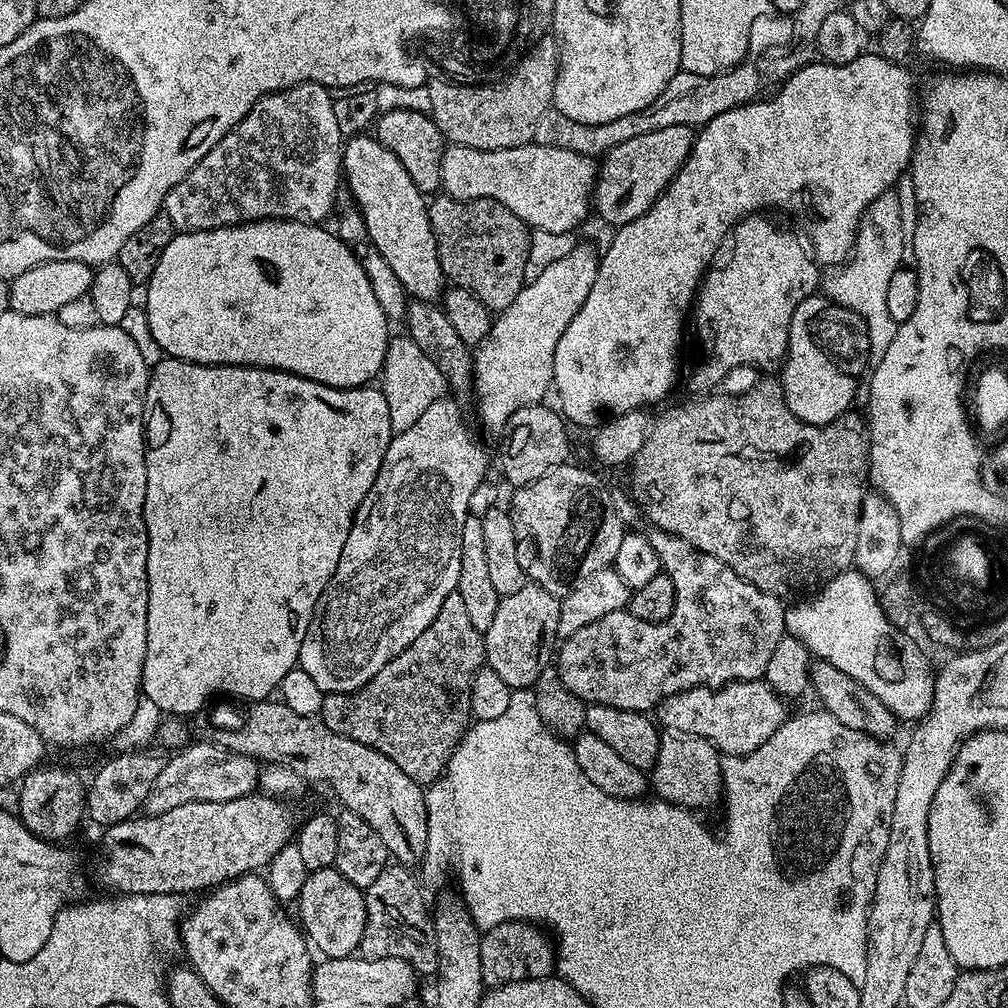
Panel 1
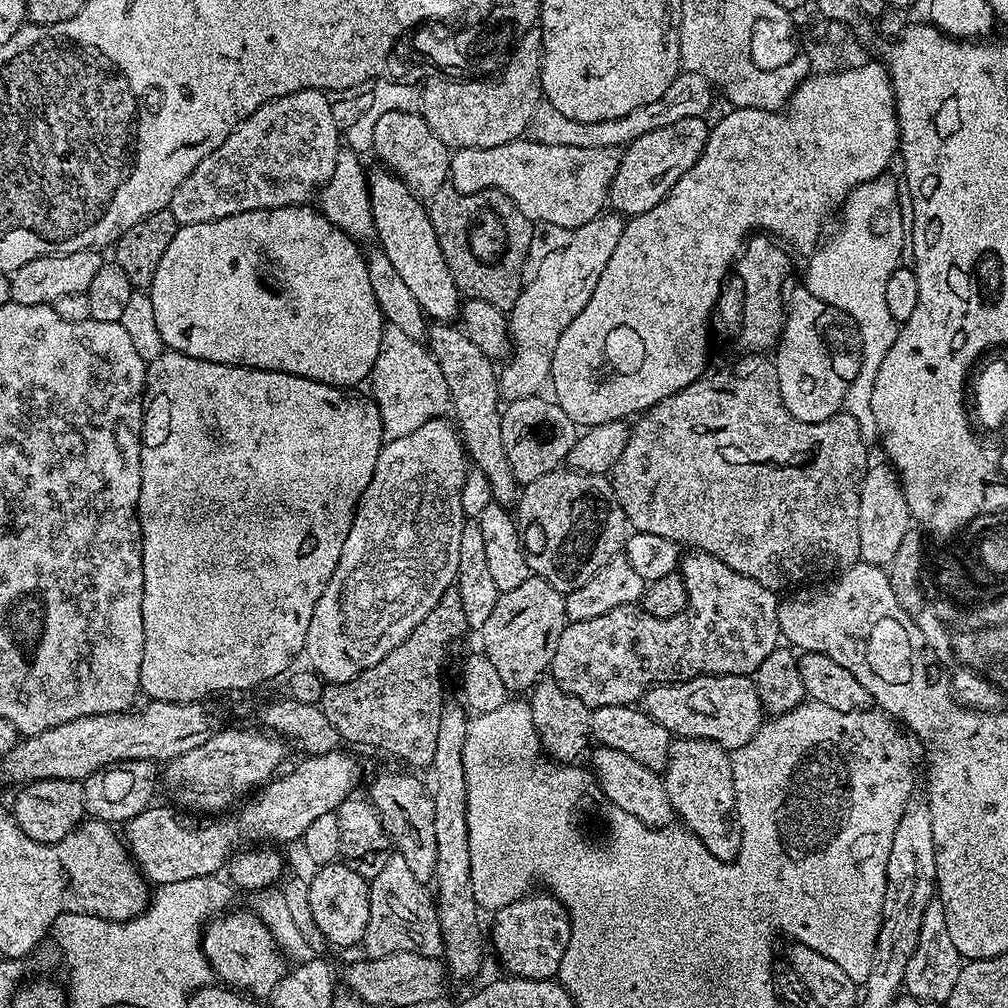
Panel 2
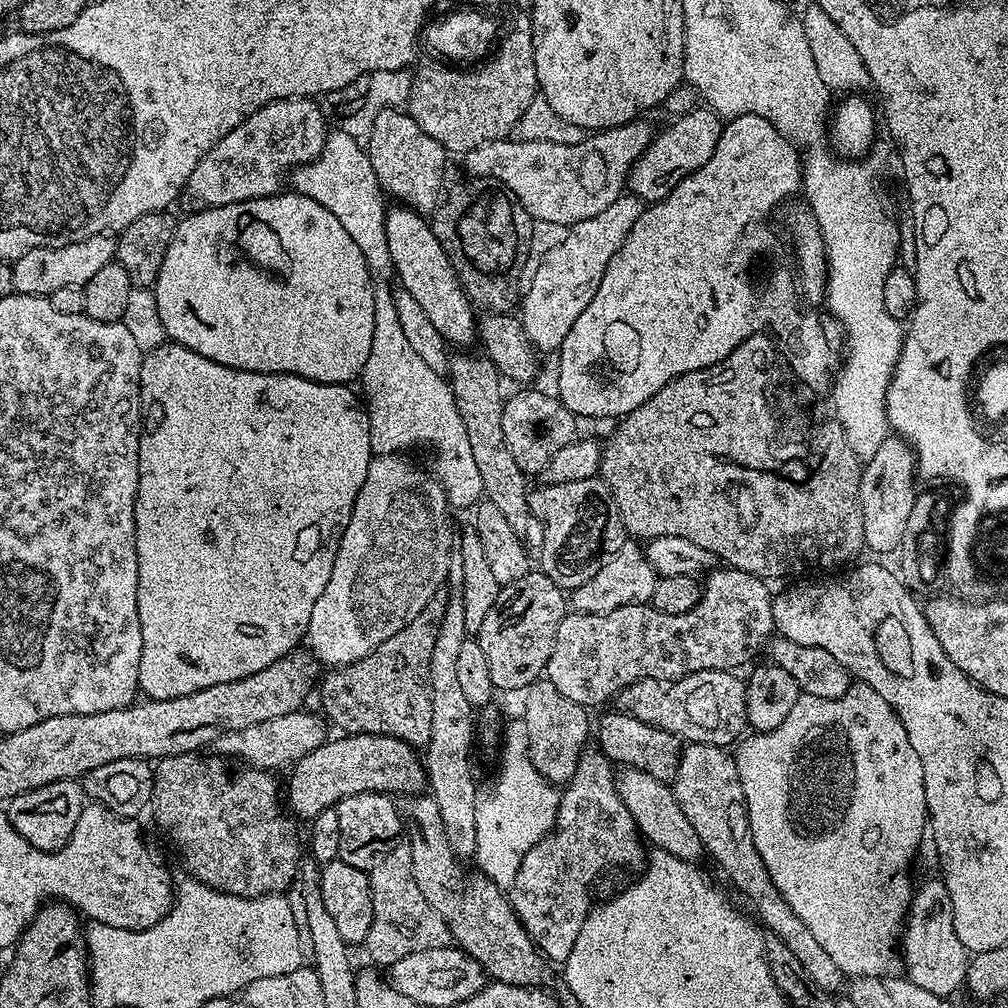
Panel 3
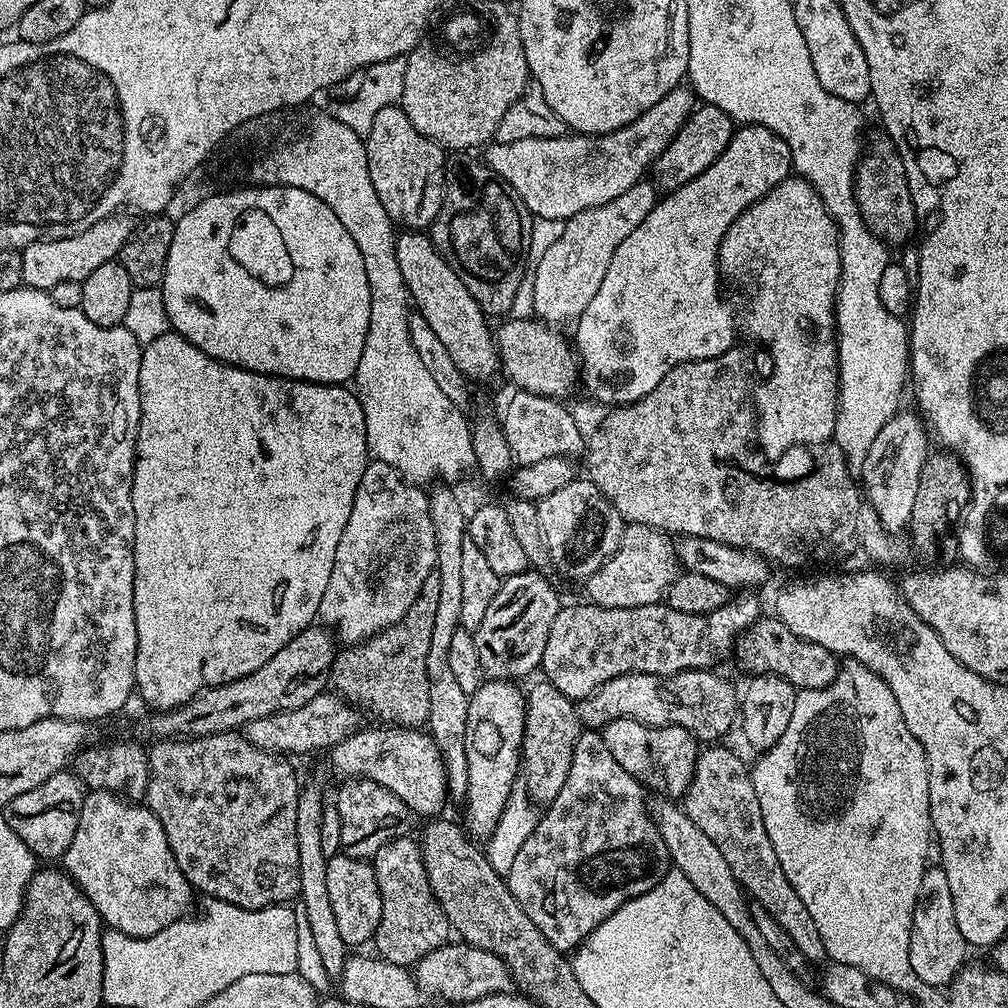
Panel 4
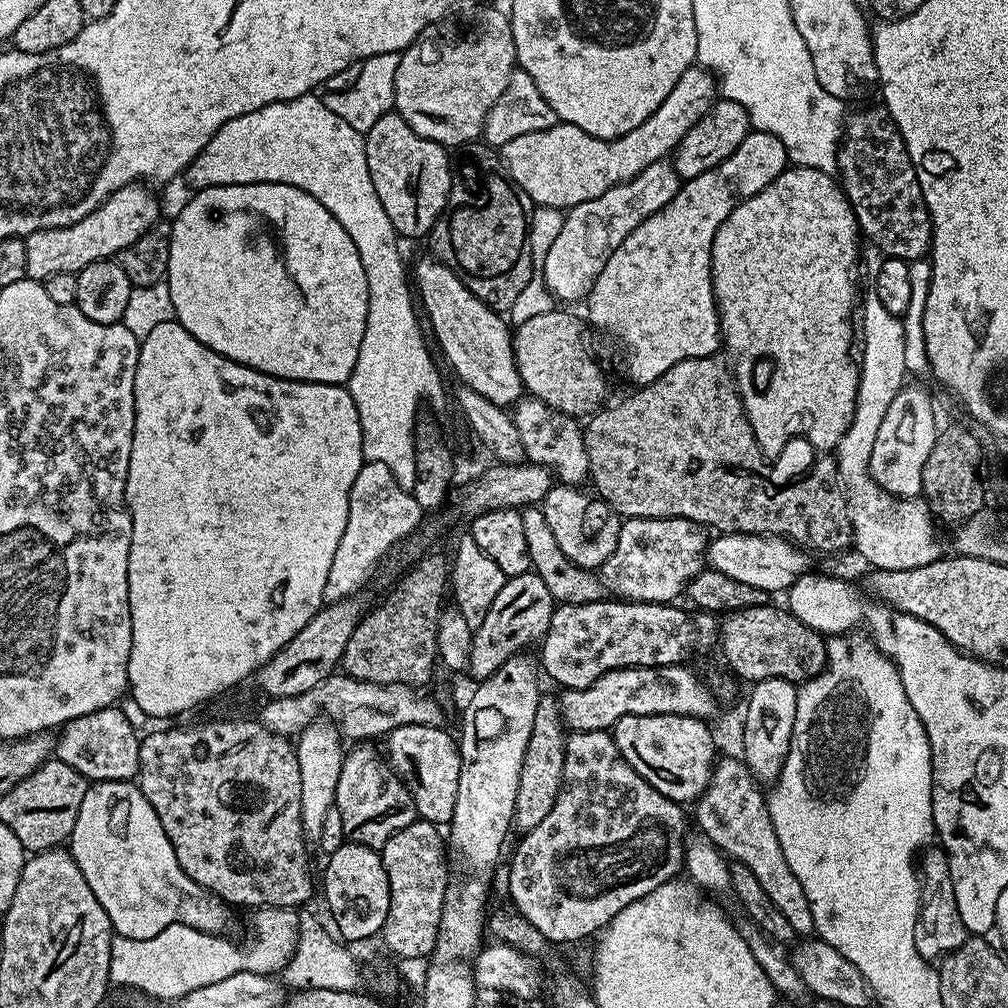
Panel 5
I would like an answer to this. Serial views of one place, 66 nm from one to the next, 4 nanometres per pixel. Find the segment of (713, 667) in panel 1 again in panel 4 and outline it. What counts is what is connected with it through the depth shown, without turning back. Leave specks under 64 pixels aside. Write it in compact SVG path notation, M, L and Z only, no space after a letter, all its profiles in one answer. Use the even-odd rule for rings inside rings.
M740 590L721 608L706 614L682 614L668 607L667 603L647 604L637 608L603 608L597 604L581 602L561 607L550 625L550 638L546 638L546 651L542 653L540 668L543 679L554 685L572 701L579 702L594 694L606 682L622 674L658 674L673 676L679 672L708 670L712 664L720 664L733 655L736 641L748 631L756 620L761 619L760 600L752 590Z

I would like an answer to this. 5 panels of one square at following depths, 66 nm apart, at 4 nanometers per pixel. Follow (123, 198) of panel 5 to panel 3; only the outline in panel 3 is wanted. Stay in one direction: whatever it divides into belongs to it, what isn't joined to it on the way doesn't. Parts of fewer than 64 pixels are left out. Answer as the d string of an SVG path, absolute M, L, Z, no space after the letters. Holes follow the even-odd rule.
M111 235L91 236L82 242L67 244L61 248L35 248L22 254L12 264L14 286L17 292L31 296L51 298L54 290L61 286L82 286L102 270L102 266L113 263L116 254L116 241Z

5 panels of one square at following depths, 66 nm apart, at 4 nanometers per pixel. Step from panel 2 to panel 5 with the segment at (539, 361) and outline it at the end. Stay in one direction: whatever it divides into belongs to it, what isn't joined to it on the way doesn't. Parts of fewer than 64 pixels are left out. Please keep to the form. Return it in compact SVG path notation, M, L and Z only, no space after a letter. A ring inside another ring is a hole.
M667 159L646 166L632 180L622 182L606 194L598 198L590 198L590 202L582 202L578 206L564 212L562 231L551 243L544 262L544 282L557 301L580 300L587 297L588 291L594 286L598 274L602 274L602 266L626 242L626 238L650 214L662 210L674 194L678 194L682 181L676 169Z

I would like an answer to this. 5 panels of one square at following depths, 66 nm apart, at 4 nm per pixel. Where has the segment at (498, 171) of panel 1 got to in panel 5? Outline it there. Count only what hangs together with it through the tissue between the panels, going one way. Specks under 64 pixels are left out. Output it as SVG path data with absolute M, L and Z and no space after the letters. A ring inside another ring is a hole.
M693 66L686 70L686 74L682 74L682 78L678 78L678 82L674 82L674 90L666 94L666 102L662 102L662 106L658 106L658 110L654 110L654 114L650 114L650 118L646 118L642 126L634 126L630 134L622 134L613 140L603 140L586 134L586 130L578 130L578 126L558 122L546 130L538 130L534 134L521 134L519 138L514 138L514 142L499 145L498 155L502 161L503 171L513 184L517 184L528 195L533 205L567 210L582 202L590 202L590 198L606 194L606 190L634 179L639 172L646 170L646 166L665 159L680 145L690 126L694 126L694 122L698 122L702 114L711 110L717 96L718 85L715 79L703 68Z

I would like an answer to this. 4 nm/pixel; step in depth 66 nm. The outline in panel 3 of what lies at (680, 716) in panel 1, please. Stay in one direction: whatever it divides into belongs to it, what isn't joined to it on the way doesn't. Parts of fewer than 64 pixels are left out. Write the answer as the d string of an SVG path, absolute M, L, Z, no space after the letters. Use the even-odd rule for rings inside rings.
M702 670L677 680L639 680L621 690L614 708L694 744L732 746L745 735L748 722L745 681L736 676L732 670Z

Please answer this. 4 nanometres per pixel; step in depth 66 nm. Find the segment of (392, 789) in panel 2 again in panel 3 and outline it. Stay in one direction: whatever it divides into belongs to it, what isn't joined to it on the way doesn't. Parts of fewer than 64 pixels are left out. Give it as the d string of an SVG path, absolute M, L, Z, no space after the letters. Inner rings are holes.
M412 794L407 800L402 816L406 821L406 843L414 866L414 878L426 902L430 902L446 922L453 941L473 956L493 981L519 988L548 986L553 965L521 924L509 897L483 872L476 870L473 876L467 876L460 869L462 860L450 850L450 838L442 824L442 814L438 814L438 802L431 794Z

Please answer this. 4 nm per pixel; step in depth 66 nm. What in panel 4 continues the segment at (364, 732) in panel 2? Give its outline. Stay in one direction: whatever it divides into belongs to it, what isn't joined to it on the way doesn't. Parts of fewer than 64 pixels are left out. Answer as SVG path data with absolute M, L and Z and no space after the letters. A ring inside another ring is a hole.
M435 574L424 579L419 590L420 596L414 602L414 606L410 606L410 610L398 624L382 630L377 636L372 636L361 644L341 647L337 651L336 661L332 663L330 677L335 695L347 700L357 709L369 708L380 719L377 721L401 728L420 728L427 725L430 710L430 682L426 678L426 654L430 650L434 614L438 610L438 578Z

